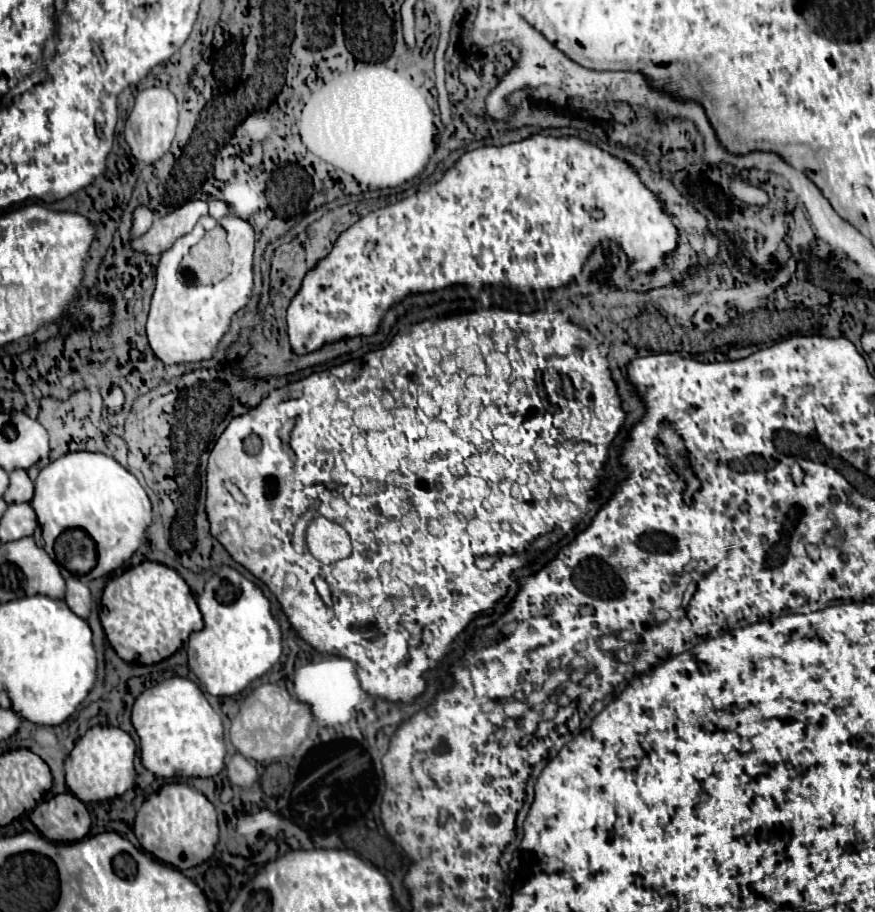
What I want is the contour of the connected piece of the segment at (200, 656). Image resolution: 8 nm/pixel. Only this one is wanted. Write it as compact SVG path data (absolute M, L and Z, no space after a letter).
M221 566L219 572L211 576L205 584L205 592L197 596L199 610L203 614L205 626L201 632L193 632L187 644L189 668L205 686L211 696L233 696L249 686L249 682L263 676L281 656L281 626L271 614L271 602L265 598L261 588L247 580L241 572L231 566Z

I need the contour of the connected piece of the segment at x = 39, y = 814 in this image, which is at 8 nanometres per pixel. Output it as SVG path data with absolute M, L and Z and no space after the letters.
M65 792L39 802L31 812L31 822L53 842L77 842L87 836L91 814L75 794Z

